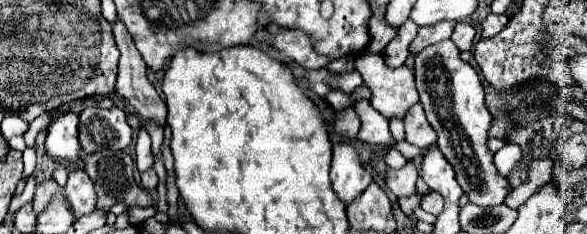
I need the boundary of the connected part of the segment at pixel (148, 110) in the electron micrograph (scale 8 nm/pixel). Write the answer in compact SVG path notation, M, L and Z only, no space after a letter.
M121 21L115 23L113 33L115 33L117 47L119 47L119 51L121 51L119 63L123 63L123 65L119 65L119 77L117 77L117 87L115 87L115 91L117 91L121 97L125 97L127 101L131 101L131 107L139 113L139 117L141 117L143 123L149 123L149 121L151 121L151 123L159 125L161 129L165 129L165 125L167 125L167 121L165 121L165 117L167 117L167 105L163 103L163 99L161 99L159 93L155 91L153 83L147 79L147 67L145 67L145 61L143 61L141 53L137 51L137 47L135 47L131 35L127 33L127 29L125 29L125 25L123 25Z

